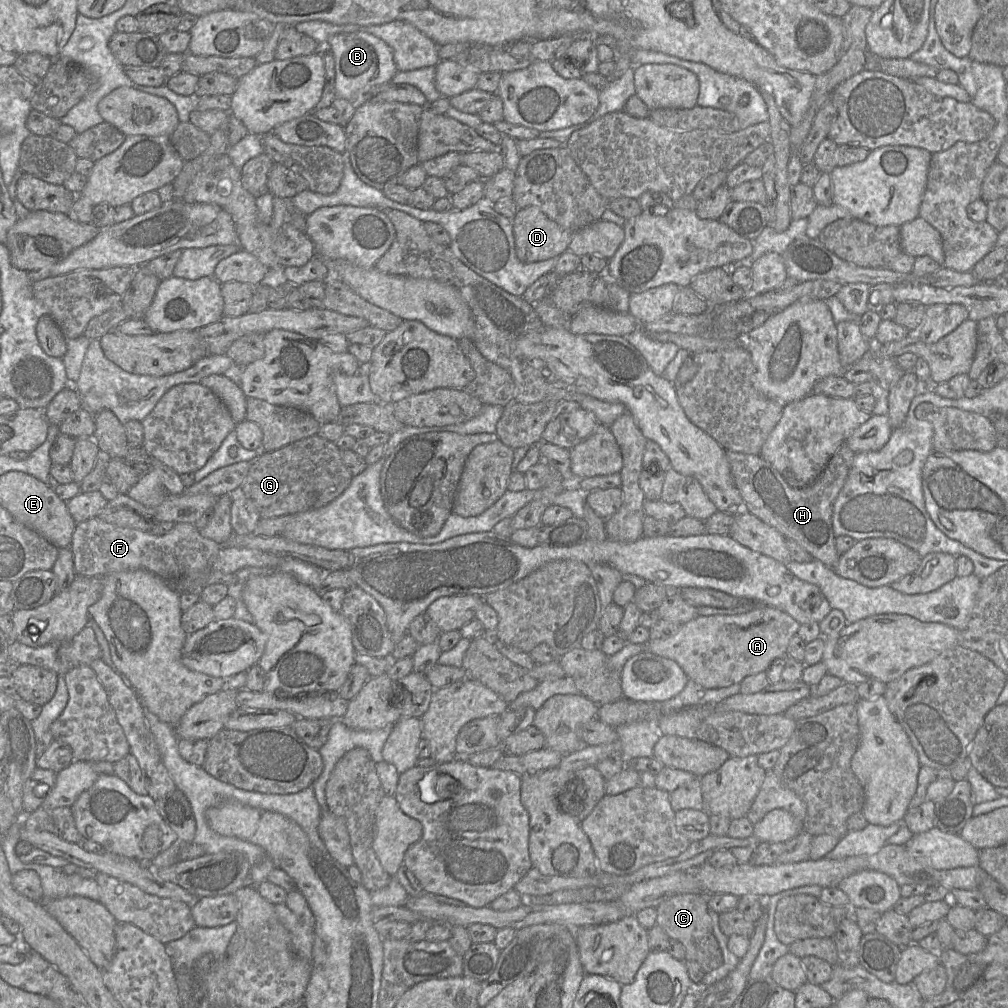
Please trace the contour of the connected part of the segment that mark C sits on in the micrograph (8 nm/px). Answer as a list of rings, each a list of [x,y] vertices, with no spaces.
[[[680,894],[672,896],[656,907],[656,925],[661,927],[670,939],[675,939],[685,947],[684,964],[695,985],[700,985],[703,977],[723,964],[723,955],[713,934],[712,919],[708,913],[707,896],[712,894]]]

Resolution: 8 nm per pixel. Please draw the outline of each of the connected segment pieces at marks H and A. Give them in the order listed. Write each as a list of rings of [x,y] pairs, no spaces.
[[[845,443],[830,458],[822,474],[812,484],[796,488],[789,485],[783,476],[760,455],[745,454],[726,450],[726,456],[730,465],[731,475],[735,486],[739,490],[744,502],[744,509],[760,518],[768,525],[776,528],[786,539],[795,540],[801,547],[809,552],[813,559],[822,561],[828,567],[834,569],[840,553],[835,546],[836,536],[833,531],[833,507],[840,490],[845,484],[848,473],[855,457],[855,452]]]
[[[765,605],[734,615],[704,615],[682,624],[679,631],[664,640],[648,641],[644,648],[658,656],[675,661],[684,671],[689,679],[692,679],[707,689],[724,688],[759,672],[766,672],[771,663],[787,655],[790,639],[797,634],[799,626],[792,616],[786,612]]]

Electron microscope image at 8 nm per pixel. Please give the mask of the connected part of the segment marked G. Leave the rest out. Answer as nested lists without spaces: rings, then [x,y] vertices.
[[[314,435],[271,452],[261,452],[252,461],[241,490],[247,498],[253,501],[261,519],[264,519],[321,508],[339,497],[348,488],[352,478],[352,474],[343,463],[341,451],[335,443]]]

